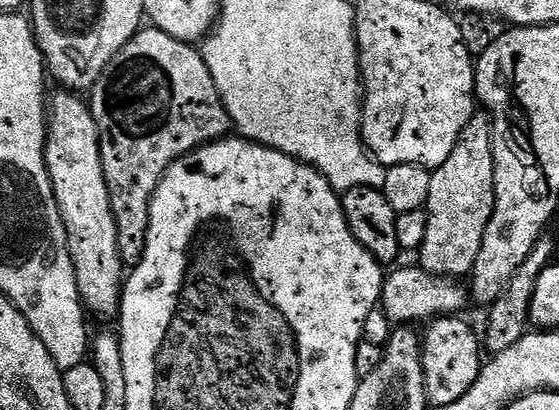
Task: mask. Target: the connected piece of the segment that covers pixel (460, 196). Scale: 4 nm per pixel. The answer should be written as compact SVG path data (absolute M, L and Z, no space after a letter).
M475 111L474 117L464 126L456 150L448 154L448 162L433 169L428 186L425 214L428 231L416 256L420 266L437 276L469 277L474 271L476 254L484 242L484 230L494 209L494 134L489 115Z

